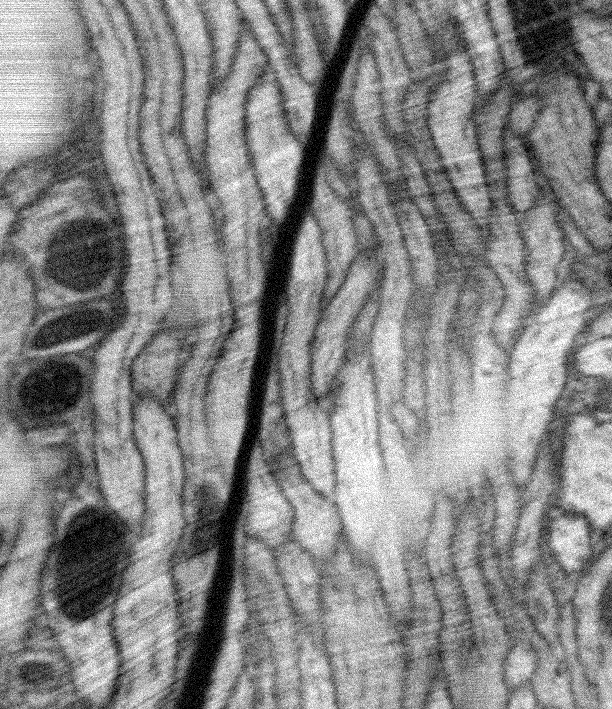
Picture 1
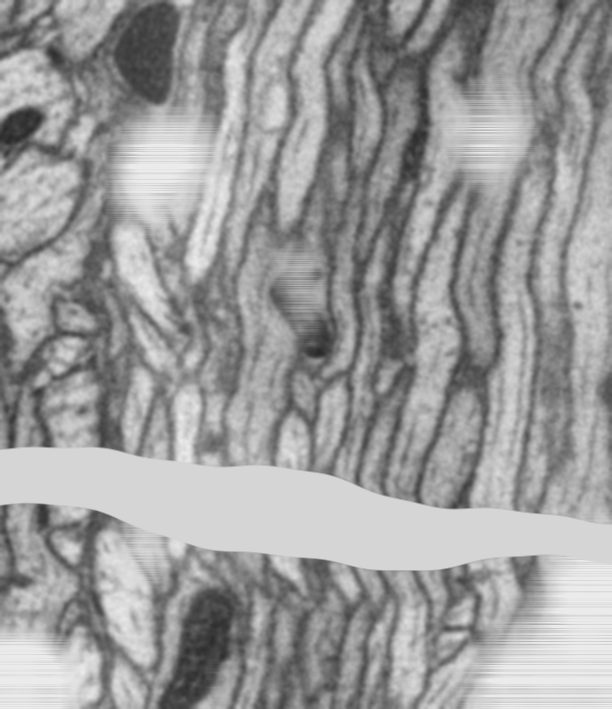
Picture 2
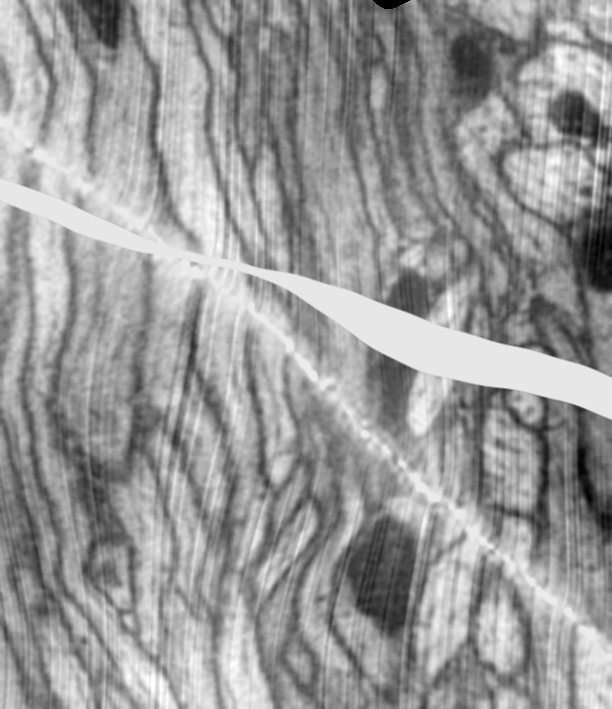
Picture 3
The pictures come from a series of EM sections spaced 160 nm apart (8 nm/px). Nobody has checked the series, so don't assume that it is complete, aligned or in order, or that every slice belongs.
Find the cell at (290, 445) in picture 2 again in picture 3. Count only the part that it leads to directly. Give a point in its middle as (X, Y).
(288, 549)

